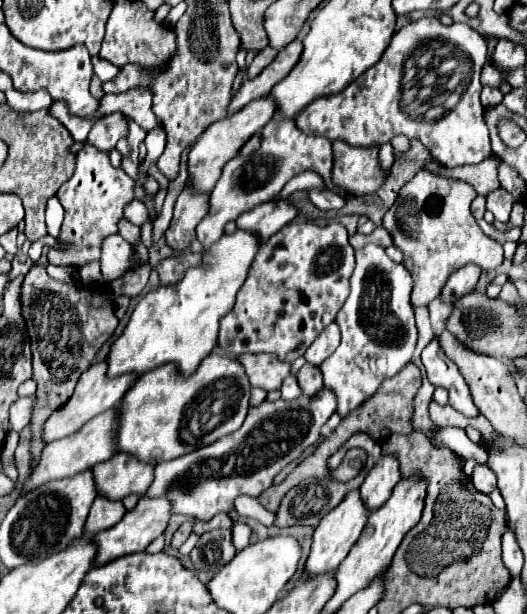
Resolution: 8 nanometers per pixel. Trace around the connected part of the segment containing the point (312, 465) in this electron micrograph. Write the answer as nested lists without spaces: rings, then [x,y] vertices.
[[[415,363],[405,365],[397,375],[393,375],[393,379],[385,379],[385,383],[381,383],[381,391],[377,391],[377,395],[373,395],[373,399],[367,399],[367,403],[361,403],[361,407],[357,407],[357,411],[353,411],[353,415],[347,415],[345,419],[341,419],[339,427],[337,427],[327,439],[323,439],[323,441],[317,445],[317,449],[313,451],[313,455],[309,455],[307,459],[303,459],[303,461],[287,475],[287,479],[285,479],[283,483],[273,485],[273,487],[269,487],[267,491],[261,493],[259,503],[261,503],[267,511],[273,511],[273,513],[275,513],[277,507],[279,507],[279,503],[281,503],[281,499],[283,499],[283,495],[285,495],[291,487],[295,487],[297,483],[301,483],[301,479],[307,479],[307,477],[323,479],[325,475],[329,475],[329,477],[333,477],[333,479],[339,479],[339,481],[351,479],[351,477],[339,477],[337,471],[329,471],[329,469],[327,469],[327,459],[329,459],[355,431],[363,431],[363,433],[367,433],[367,435],[369,435],[371,439],[375,439],[375,441],[383,441],[383,439],[387,439],[387,437],[393,435],[393,433],[401,433],[401,435],[411,433],[413,399],[415,399],[419,387],[421,387],[421,373],[419,373],[419,367],[417,367]]]

